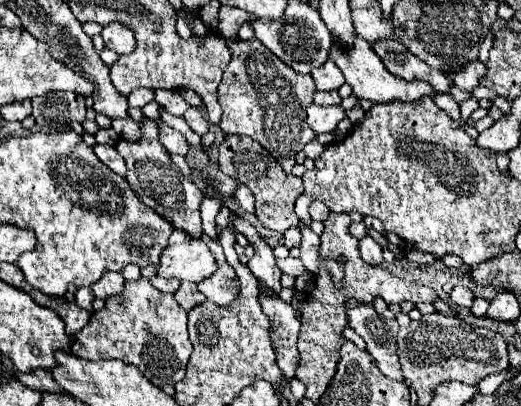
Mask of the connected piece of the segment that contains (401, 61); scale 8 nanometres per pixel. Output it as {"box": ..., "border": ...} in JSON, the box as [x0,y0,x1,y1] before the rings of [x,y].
{"box":[372,41,452,93],"border":[[[378,41],[372,45],[372,49],[376,51],[376,55],[382,59],[382,63],[392,75],[398,75],[406,81],[422,79],[430,83],[436,91],[448,93],[452,85],[450,79],[446,79],[442,71],[428,67],[422,59],[412,55],[400,41]]]}

